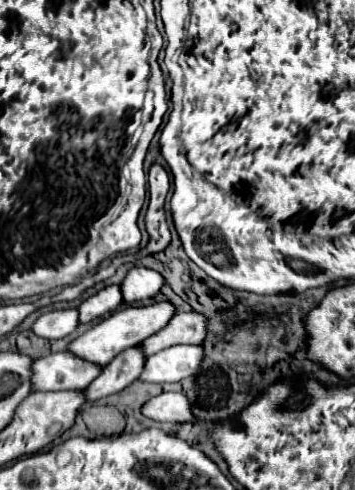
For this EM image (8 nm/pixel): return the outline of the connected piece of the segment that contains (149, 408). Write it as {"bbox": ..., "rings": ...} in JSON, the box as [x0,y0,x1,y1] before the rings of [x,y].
{"bbox":[141,392,191,422],"rings":[[[161,392],[141,406],[141,414],[155,422],[187,422],[191,418],[191,404],[179,392]]]}

